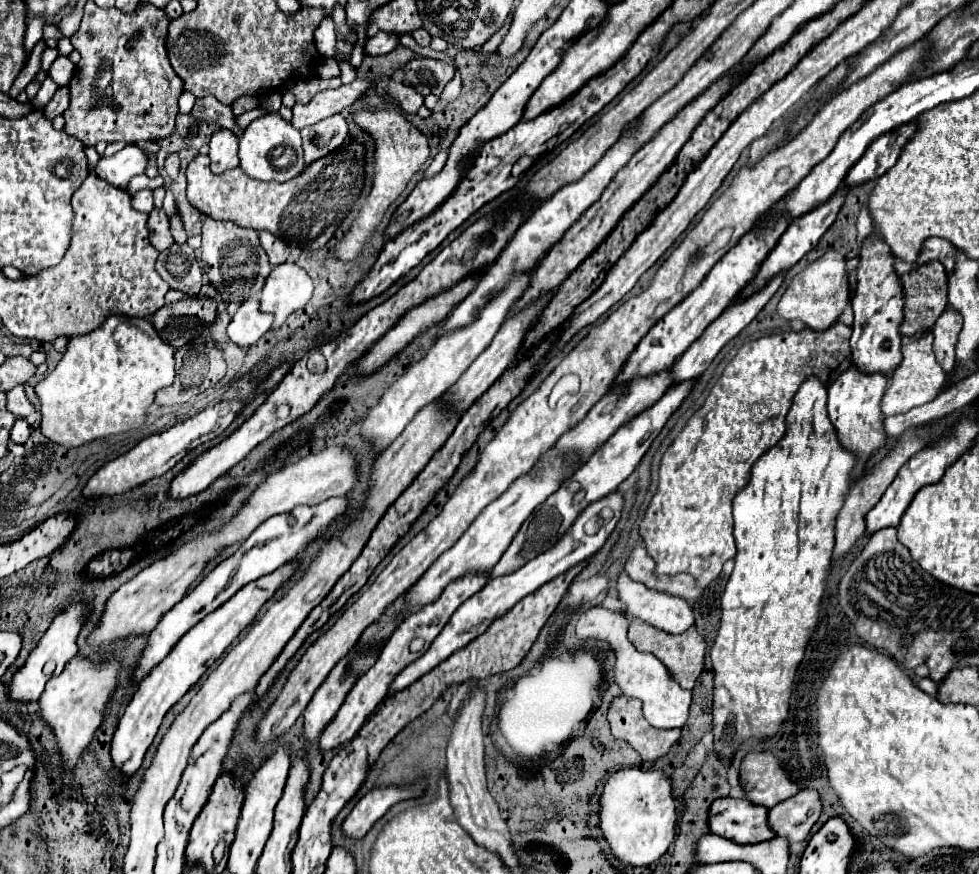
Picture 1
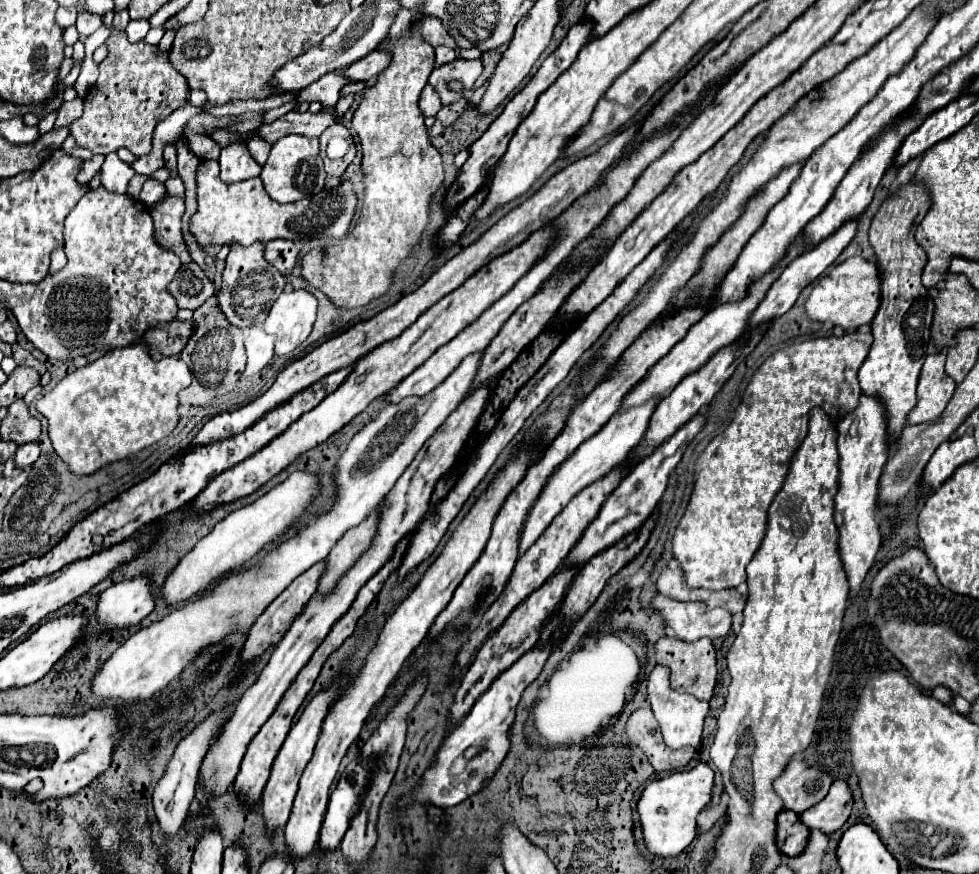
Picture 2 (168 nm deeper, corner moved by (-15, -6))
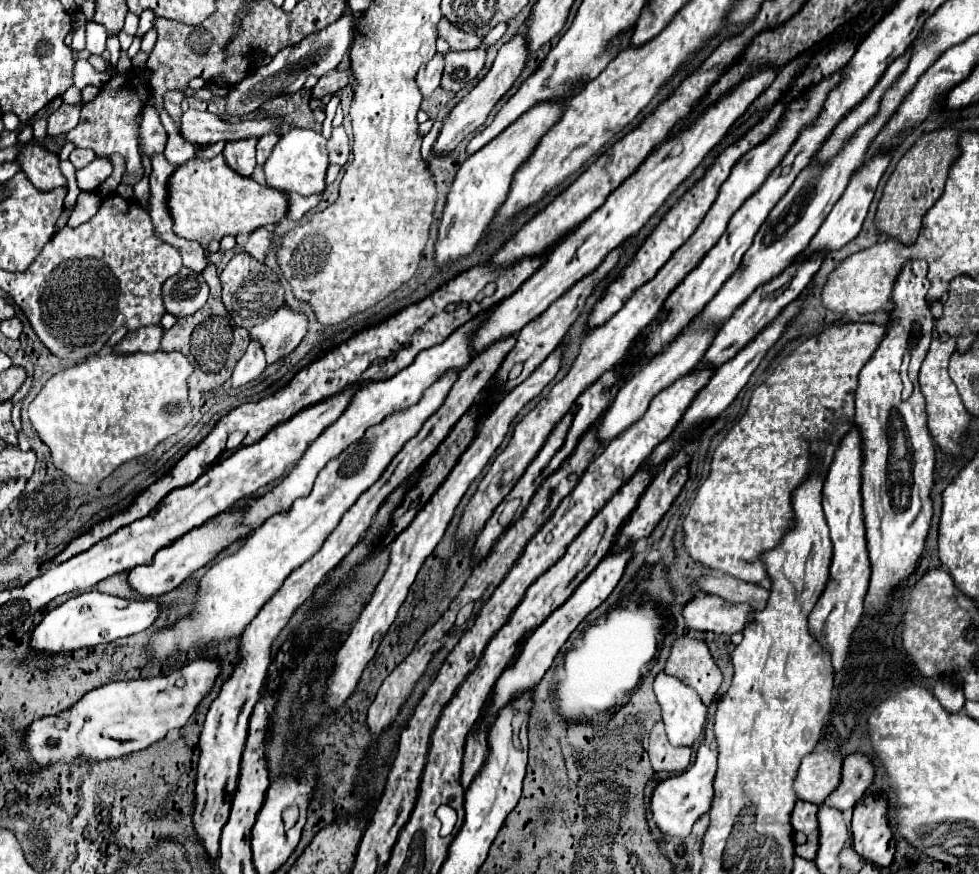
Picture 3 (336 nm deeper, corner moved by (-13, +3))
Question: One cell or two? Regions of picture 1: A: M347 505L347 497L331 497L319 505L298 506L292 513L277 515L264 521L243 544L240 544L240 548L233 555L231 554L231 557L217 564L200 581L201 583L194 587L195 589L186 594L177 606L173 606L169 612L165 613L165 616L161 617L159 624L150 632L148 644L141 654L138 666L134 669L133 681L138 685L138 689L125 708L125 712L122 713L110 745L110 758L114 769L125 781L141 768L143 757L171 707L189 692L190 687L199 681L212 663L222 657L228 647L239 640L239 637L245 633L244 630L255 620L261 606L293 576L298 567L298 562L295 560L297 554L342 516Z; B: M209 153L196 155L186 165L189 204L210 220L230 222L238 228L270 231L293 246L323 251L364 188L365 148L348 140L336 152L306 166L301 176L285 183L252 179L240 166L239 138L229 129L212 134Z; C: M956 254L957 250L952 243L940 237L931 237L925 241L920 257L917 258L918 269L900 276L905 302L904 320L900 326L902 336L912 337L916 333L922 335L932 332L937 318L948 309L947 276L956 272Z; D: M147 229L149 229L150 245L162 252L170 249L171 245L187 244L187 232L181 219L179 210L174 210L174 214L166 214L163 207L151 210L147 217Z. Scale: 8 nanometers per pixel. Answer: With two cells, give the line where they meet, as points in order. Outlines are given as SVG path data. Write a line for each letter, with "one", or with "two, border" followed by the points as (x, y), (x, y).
A: two, border (294, 559), (241, 586), (225, 602), (201, 618), (138, 684)
B: two, border (208, 155), (208, 166), (214, 174), (219, 174), (224, 170), (239, 166)
C: two, border (919, 266), (931, 260), (938, 260), (948, 274)
D: two, border (169, 215), (168, 228), (175, 242)

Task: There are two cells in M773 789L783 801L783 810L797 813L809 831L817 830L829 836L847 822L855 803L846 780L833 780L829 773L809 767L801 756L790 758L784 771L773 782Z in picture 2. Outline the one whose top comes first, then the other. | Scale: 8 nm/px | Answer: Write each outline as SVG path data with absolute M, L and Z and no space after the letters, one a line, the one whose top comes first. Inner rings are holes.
M796 756L775 779L773 789L783 801L783 810L800 816L826 797L832 782L829 773L809 767L801 756Z
M833 780L826 797L804 811L799 816L800 822L809 829L831 835L840 829L853 811L854 799L846 780Z

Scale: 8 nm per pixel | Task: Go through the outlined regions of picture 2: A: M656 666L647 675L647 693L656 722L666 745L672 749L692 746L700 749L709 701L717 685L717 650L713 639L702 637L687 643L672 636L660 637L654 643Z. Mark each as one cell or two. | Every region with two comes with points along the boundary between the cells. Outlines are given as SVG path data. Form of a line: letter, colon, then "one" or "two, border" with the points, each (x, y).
A: two, border (658, 664), (668, 668), (669, 684), (673, 688), (708, 701)

